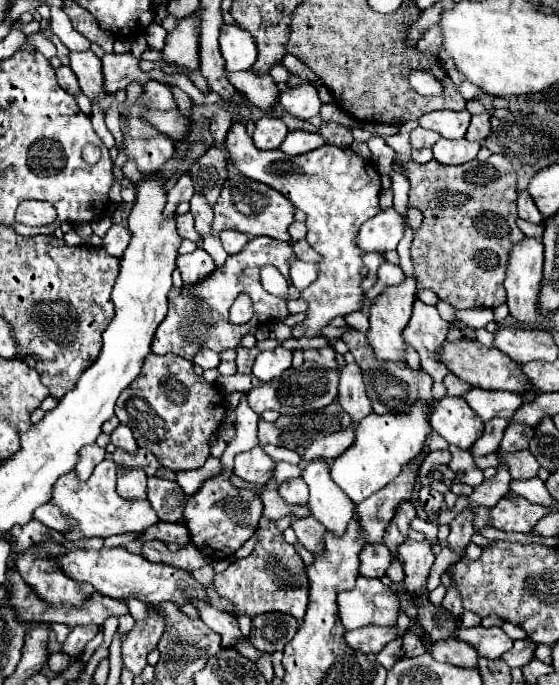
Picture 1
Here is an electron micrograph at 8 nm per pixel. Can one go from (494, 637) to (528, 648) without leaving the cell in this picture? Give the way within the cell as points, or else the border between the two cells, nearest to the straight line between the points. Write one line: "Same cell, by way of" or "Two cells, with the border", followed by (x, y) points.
Two cells, with the border (501, 659), (501, 656), (504, 653), (507, 653), (508, 651), (510, 651), (510, 649), (512, 649), (513, 640)

